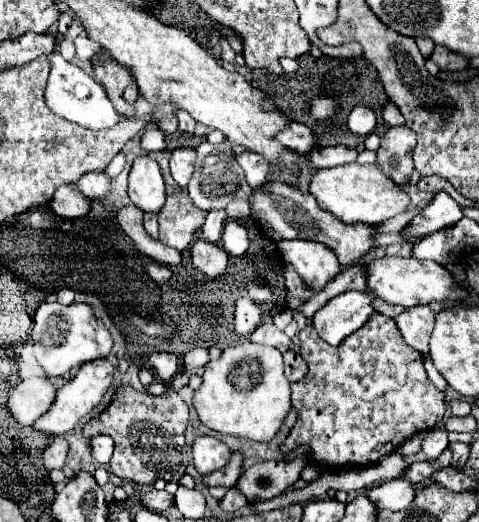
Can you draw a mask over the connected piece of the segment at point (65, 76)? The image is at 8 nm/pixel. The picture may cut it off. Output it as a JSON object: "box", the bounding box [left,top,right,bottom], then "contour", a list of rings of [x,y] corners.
{"box":[47,51,121,129],"contour":[[[55,51],[49,55],[49,65],[51,65],[51,71],[49,71],[49,81],[47,81],[47,105],[55,115],[87,129],[109,129],[121,121],[105,89],[99,83],[95,83],[93,77],[89,77],[81,67],[65,61],[61,53],[55,53]]]}

